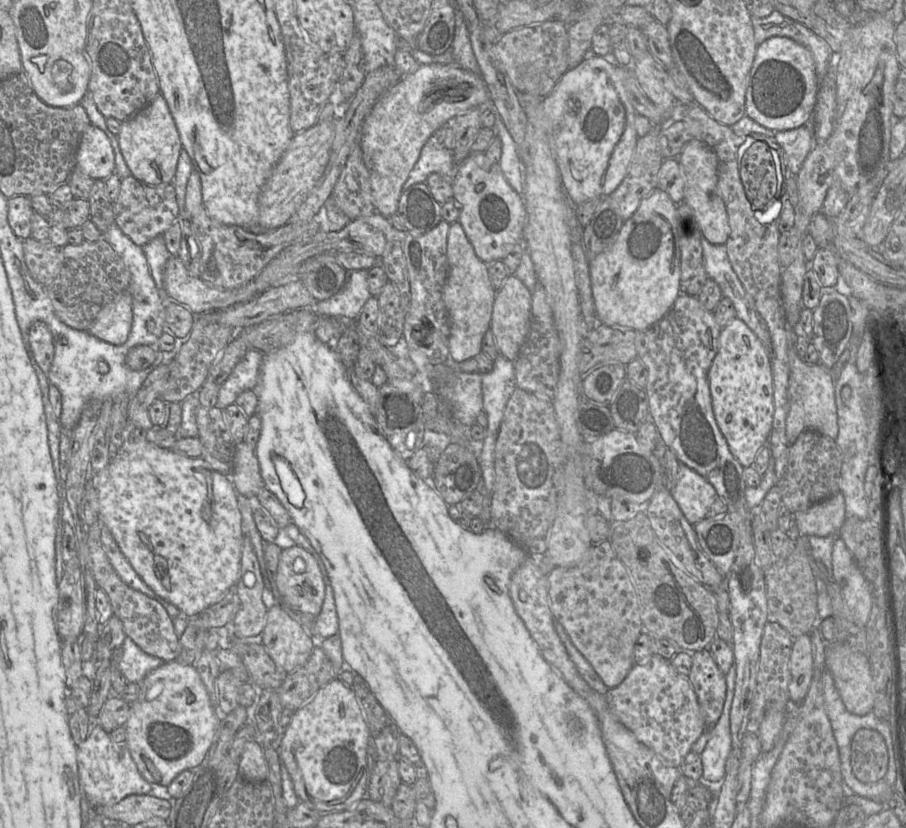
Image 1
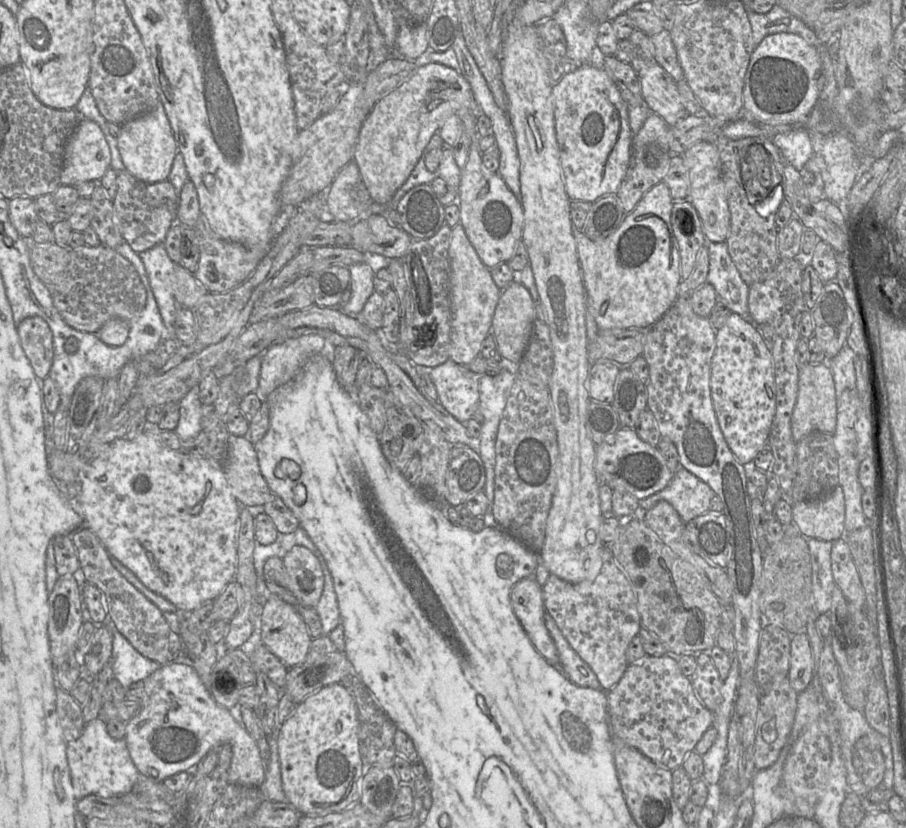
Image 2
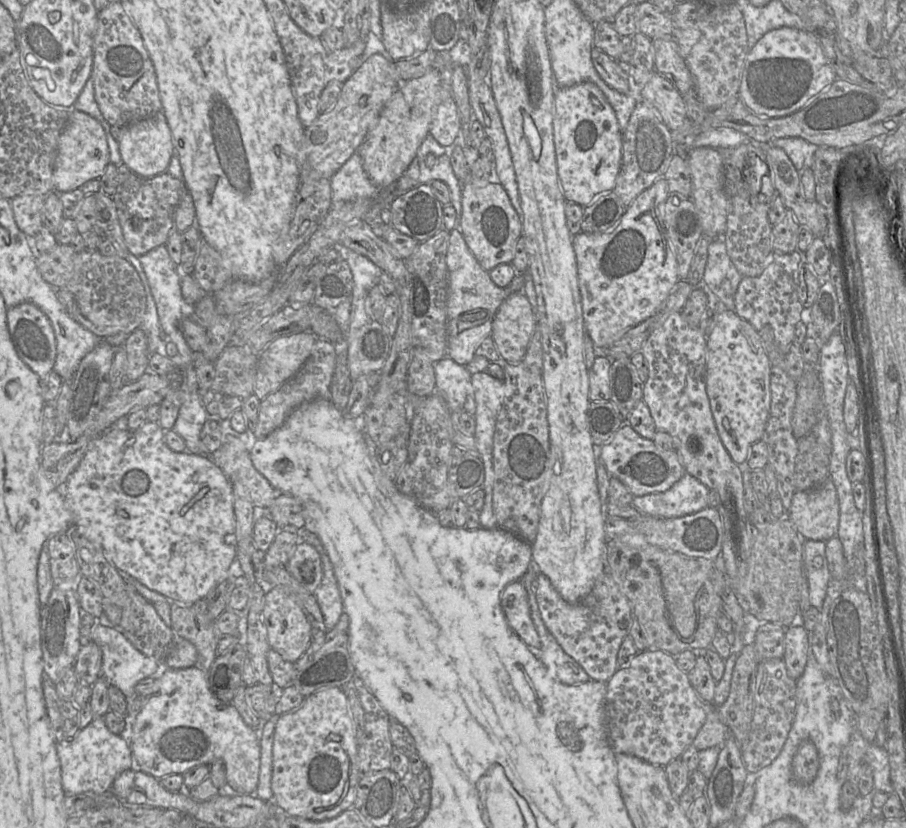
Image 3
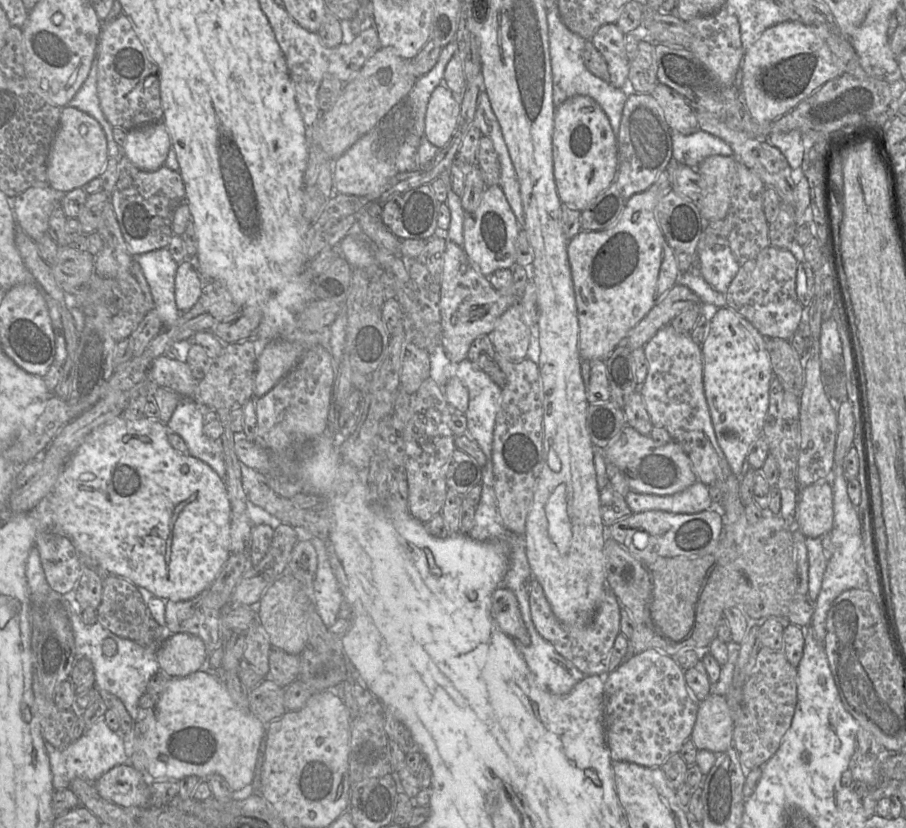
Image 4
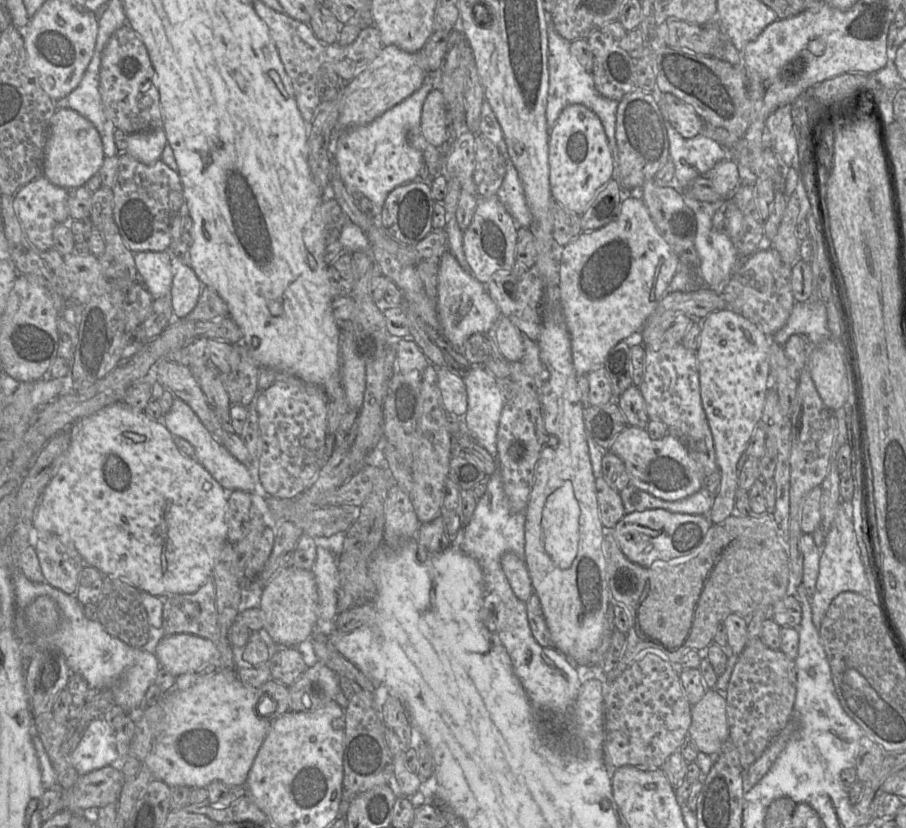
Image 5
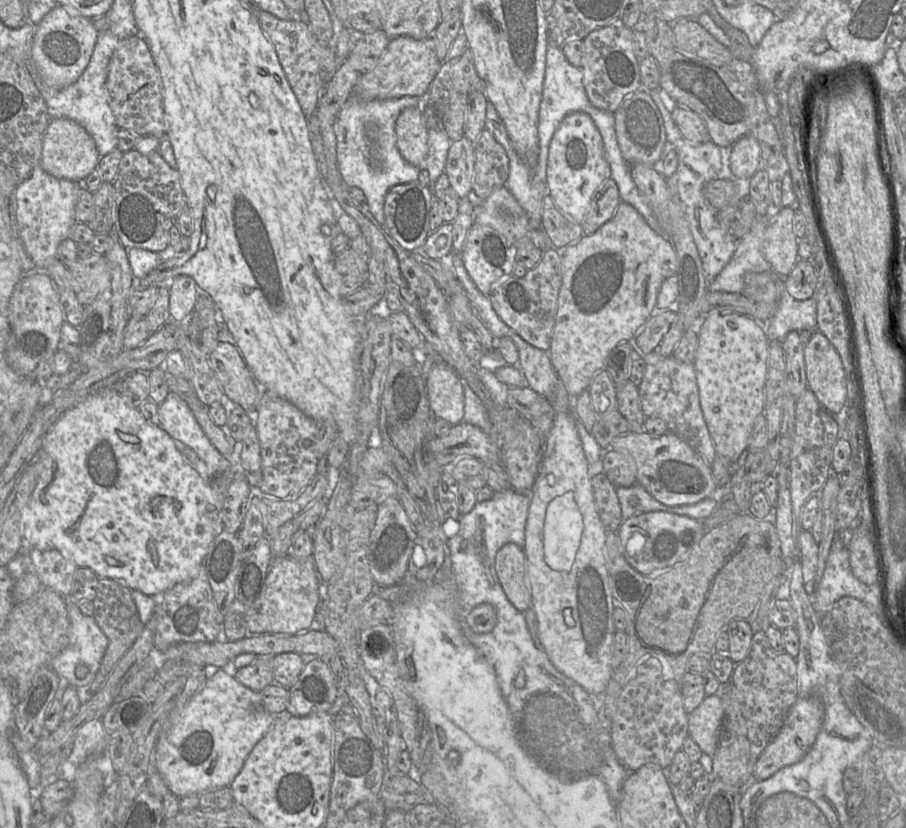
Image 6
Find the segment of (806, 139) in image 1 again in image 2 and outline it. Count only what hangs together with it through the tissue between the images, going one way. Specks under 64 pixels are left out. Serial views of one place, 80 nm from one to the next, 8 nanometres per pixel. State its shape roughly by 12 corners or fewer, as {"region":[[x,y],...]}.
{"region":[[802,126],[771,140],[798,171],[813,155],[812,137]]}

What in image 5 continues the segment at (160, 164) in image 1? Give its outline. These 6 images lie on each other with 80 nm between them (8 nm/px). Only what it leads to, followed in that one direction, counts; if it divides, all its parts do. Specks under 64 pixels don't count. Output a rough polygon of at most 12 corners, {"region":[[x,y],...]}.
{"region":[[163,128],[129,134],[125,152],[145,164],[161,158]]}

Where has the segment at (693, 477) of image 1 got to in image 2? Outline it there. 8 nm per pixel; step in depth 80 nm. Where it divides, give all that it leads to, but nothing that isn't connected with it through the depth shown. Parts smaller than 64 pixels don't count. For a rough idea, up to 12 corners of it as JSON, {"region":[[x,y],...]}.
{"region":[[681,466],[641,511],[666,501],[687,523],[710,511],[715,492]]}

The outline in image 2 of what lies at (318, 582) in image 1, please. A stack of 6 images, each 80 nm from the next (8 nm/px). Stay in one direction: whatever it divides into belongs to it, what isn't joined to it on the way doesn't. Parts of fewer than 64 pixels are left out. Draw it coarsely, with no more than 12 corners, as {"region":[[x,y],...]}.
{"region":[[291,546],[283,557],[287,585],[315,608],[324,588],[319,559]]}

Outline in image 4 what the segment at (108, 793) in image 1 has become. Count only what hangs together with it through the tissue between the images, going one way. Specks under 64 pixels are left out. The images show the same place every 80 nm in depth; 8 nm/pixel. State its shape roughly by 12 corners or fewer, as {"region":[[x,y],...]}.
{"region":[[104,718],[57,749],[46,741],[55,790],[94,783],[128,764]]}

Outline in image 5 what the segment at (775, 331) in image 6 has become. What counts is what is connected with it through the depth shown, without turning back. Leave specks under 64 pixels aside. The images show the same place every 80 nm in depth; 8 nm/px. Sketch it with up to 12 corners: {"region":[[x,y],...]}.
{"region":[[822,300],[795,302],[786,324],[770,339],[783,346],[809,335],[813,346],[831,338]]}

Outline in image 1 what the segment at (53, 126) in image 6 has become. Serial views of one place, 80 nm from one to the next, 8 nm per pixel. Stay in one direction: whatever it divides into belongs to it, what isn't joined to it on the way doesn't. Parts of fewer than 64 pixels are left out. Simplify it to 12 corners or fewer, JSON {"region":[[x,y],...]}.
{"region":[[92,124],[81,136],[75,168],[94,180],[114,173],[110,141]]}

